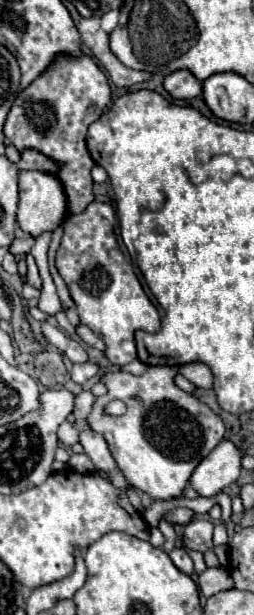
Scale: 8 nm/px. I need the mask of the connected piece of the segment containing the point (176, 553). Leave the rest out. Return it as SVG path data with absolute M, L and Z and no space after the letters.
M176 547L176 549L170 553L170 559L172 559L172 563L174 563L182 573L186 573L186 575L194 575L192 559L190 559L180 547Z

